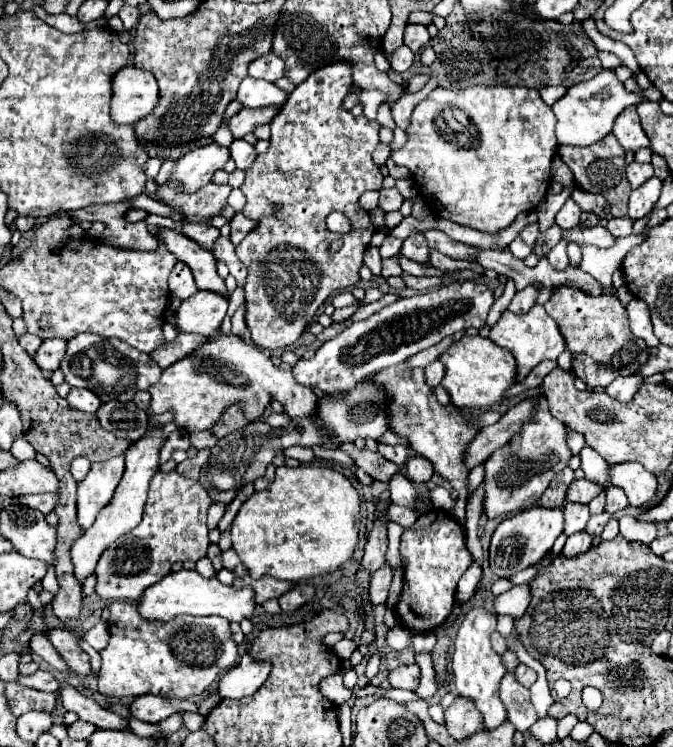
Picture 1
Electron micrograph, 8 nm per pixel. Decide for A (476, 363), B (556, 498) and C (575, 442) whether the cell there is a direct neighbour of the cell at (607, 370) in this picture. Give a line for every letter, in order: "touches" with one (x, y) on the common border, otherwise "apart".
A: apart
B: apart
C: apart

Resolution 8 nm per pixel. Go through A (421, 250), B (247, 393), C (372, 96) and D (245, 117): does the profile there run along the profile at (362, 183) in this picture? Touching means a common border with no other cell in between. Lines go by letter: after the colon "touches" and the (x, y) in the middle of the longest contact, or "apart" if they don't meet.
A: apart
B: touches (257, 345)
C: touches (368, 118)
D: touches (275, 115)

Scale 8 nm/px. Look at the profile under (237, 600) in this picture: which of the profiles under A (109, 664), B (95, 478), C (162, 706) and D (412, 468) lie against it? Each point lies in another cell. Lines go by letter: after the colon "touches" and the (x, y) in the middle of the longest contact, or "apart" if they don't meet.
A: touches (179, 615)
B: apart
C: apart
D: apart

